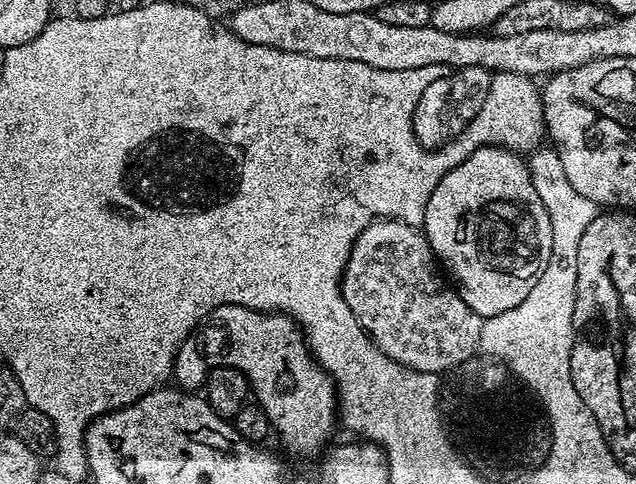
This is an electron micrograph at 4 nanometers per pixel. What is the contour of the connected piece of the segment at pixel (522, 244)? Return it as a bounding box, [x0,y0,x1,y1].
[422,148,552,318]

